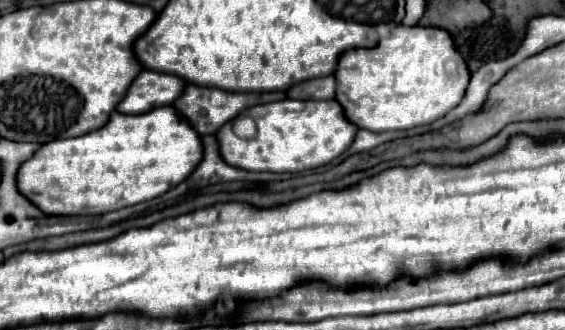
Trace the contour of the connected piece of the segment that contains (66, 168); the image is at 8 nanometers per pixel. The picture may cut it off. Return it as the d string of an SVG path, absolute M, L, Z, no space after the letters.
M157 107L143 115L123 115L113 111L109 121L87 135L73 139L57 139L41 145L17 171L17 189L45 215L101 215L129 205L155 199L179 185L193 173L197 157L201 157L201 137L189 129L185 117L173 107Z

